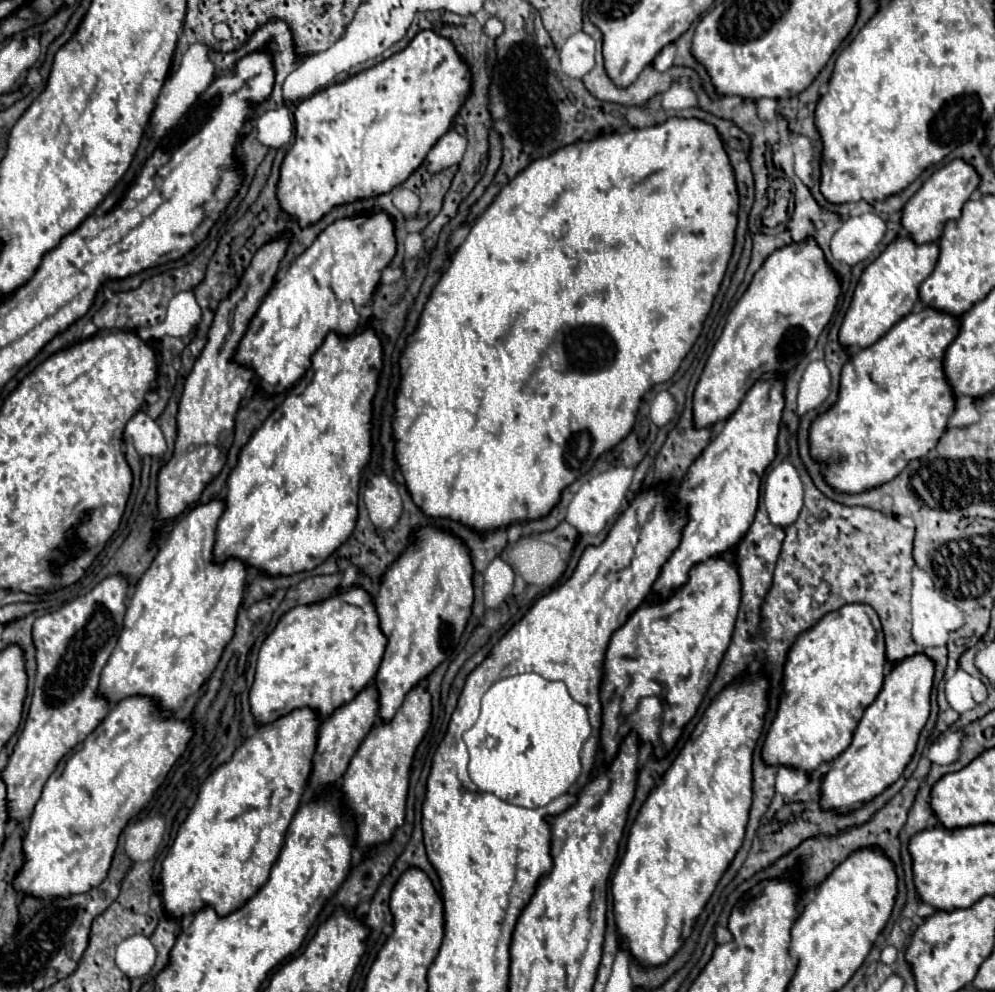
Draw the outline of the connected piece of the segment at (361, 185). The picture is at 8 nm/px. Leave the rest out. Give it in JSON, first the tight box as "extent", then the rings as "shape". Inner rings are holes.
{"extent":[279,31,469,229],"shape":[[[421,31],[403,51],[299,101],[295,109],[295,141],[279,171],[279,209],[305,229],[315,225],[333,207],[389,193],[423,163],[435,141],[449,131],[469,91],[469,67],[461,61],[453,43],[433,31]]]}

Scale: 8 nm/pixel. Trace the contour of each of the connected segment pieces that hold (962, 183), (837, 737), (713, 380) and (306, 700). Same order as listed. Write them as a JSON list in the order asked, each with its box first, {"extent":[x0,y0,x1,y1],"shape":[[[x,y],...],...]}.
[{"extent":[901,159,979,245],"shape":[[[961,159],[947,163],[945,167],[937,169],[921,185],[921,189],[905,203],[903,215],[901,215],[901,227],[919,245],[921,243],[935,243],[941,237],[943,225],[961,215],[961,207],[971,197],[971,193],[977,189],[977,185],[979,185],[979,175],[969,163],[965,163]]]},{"extent":[763,605,885,775],"shape":[[[845,605],[833,613],[821,617],[815,627],[803,631],[795,639],[795,647],[787,653],[787,663],[783,667],[783,697],[775,719],[767,731],[763,743],[763,763],[765,765],[783,765],[803,767],[811,775],[819,765],[833,761],[843,753],[851,739],[853,731],[859,725],[863,711],[875,701],[883,685],[883,667],[885,667],[885,641],[883,629],[877,613],[869,605]]]},{"extent":[693,239,839,427],"shape":[[[805,239],[801,243],[793,243],[775,251],[755,273],[749,289],[731,309],[723,333],[705,363],[705,369],[693,393],[695,427],[711,427],[717,421],[729,419],[739,407],[739,403],[743,401],[745,393],[763,375],[771,373],[771,375],[779,375],[781,379],[787,377],[799,365],[799,361],[813,351],[819,333],[825,329],[825,325],[829,323],[835,311],[837,297],[839,297],[839,281],[833,275],[833,271],[827,267],[823,251],[817,247],[813,239]]]},{"extent":[249,587,387,725],"shape":[[[351,587],[343,595],[335,595],[315,605],[299,605],[285,613],[273,633],[263,641],[257,657],[255,681],[249,691],[249,709],[257,725],[271,725],[279,717],[291,713],[293,709],[309,707],[319,719],[329,717],[335,709],[349,703],[359,691],[363,691],[379,669],[379,659],[383,657],[387,639],[379,629],[379,617],[375,605],[363,589]]]}]

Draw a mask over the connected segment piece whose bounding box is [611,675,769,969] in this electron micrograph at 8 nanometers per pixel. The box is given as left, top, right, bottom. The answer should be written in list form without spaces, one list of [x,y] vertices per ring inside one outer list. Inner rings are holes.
[[[755,675],[735,681],[713,699],[671,769],[643,803],[629,831],[627,851],[611,881],[613,915],[619,943],[627,943],[627,951],[631,951],[631,957],[643,969],[665,965],[681,949],[693,931],[695,919],[711,899],[719,879],[743,843],[753,795],[751,755],[767,713],[767,689],[769,681],[763,675]]]

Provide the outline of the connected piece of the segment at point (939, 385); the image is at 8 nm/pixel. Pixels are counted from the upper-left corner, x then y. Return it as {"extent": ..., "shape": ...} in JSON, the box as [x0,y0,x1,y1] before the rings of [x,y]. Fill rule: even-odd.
{"extent":[809,307,957,493],"shape":[[[925,307],[903,317],[875,345],[861,349],[843,365],[837,401],[829,411],[817,415],[809,427],[811,457],[821,465],[829,487],[843,493],[881,487],[899,475],[909,461],[927,455],[935,447],[955,409],[955,397],[943,373],[943,355],[957,333],[957,317]]]}

